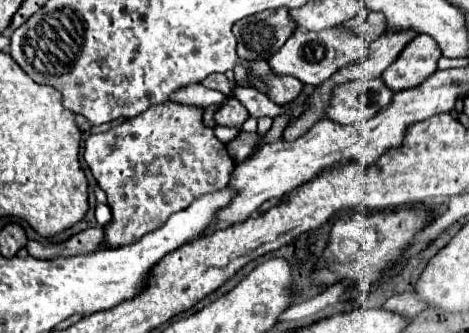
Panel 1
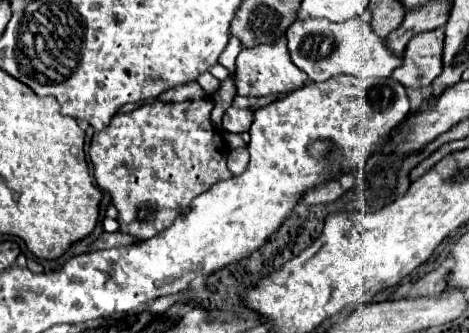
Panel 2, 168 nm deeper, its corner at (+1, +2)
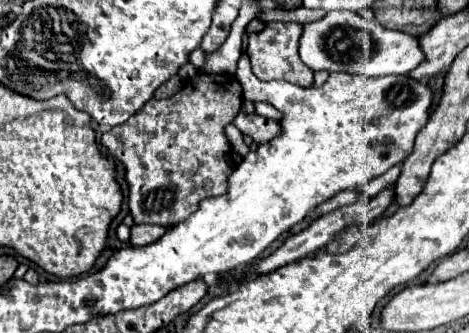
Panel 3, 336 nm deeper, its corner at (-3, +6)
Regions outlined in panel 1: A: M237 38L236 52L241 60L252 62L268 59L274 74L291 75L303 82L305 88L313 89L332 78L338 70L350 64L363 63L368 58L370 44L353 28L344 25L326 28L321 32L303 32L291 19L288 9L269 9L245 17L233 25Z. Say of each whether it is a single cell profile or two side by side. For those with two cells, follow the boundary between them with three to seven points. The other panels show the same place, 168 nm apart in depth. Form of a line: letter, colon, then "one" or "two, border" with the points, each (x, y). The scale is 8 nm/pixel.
A: two, border (297, 29), (282, 44), (268, 59)

